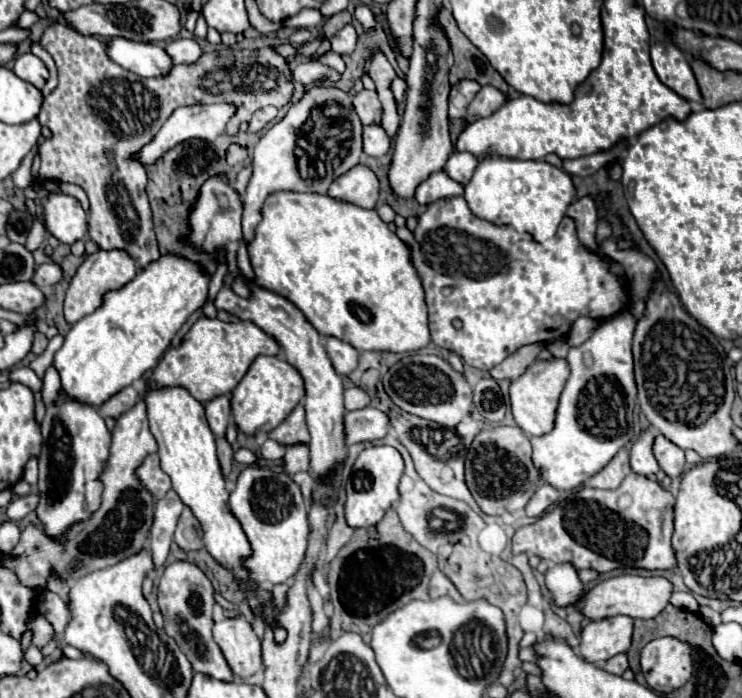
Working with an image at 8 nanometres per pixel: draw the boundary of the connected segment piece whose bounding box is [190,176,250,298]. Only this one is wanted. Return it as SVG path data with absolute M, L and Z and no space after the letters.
M214 176L210 180L204 182L200 196L194 204L194 210L190 214L190 226L192 226L192 234L190 234L190 242L198 248L204 248L206 252L214 252L214 250L226 250L228 252L228 266L230 266L230 276L232 276L232 288L236 294L240 296L250 296L250 284L246 284L238 270L236 270L236 248L240 244L242 238L242 228L240 228L240 218L242 218L242 202L240 196L226 184L226 180L222 176Z

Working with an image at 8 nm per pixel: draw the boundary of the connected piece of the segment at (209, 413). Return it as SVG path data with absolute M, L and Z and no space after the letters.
M218 396L210 402L204 404L206 406L206 418L208 424L212 428L212 432L216 436L224 436L226 434L226 426L228 426L228 418L230 418L230 402L226 396Z

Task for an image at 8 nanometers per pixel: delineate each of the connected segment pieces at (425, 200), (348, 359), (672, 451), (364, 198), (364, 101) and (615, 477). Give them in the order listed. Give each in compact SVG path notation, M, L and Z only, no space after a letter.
M436 172L434 176L430 176L430 180L426 180L418 186L418 192L414 194L414 198L418 200L420 206L430 206L440 198L462 196L462 192L464 192L464 188L458 182L450 180L446 176L446 172Z
M334 336L326 338L326 352L332 360L332 366L338 374L350 374L358 366L358 352L354 346L350 346L344 340L338 340Z
M658 434L658 436L654 438L652 450L654 450L654 456L656 456L660 468L662 468L670 478L676 478L676 476L680 476L680 474L684 472L684 464L686 464L686 460L684 460L684 450L678 448L676 444L672 444L670 440L666 440L662 434Z
M358 164L330 184L328 196L362 208L374 208L378 200L378 178L368 166Z
M362 90L354 96L354 108L362 120L364 126L368 124L380 124L380 116L382 116L382 104L376 96L376 92L370 90Z
M620 450L606 468L602 468L598 474L594 474L590 480L586 480L586 486L590 488L604 488L604 490L614 490L618 484L632 472L628 464L628 450Z

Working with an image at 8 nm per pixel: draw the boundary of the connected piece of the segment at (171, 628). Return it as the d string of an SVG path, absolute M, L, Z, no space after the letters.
M176 560L166 566L160 584L158 584L158 606L164 616L164 632L174 638L178 648L190 660L194 672L208 674L216 680L232 682L236 680L234 672L230 670L222 650L212 638L212 606L214 606L214 588L208 576L194 564Z

